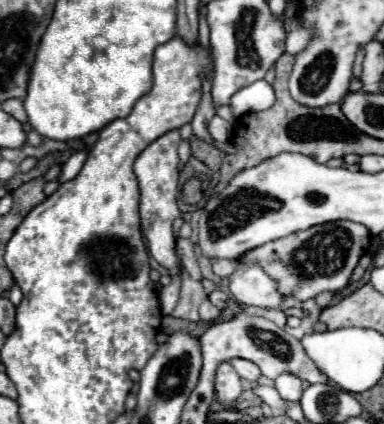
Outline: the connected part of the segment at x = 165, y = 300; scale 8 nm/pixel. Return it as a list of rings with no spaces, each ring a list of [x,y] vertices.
[[[178,260],[178,274],[172,278],[168,286],[160,290],[160,308],[164,314],[170,314],[178,302],[178,292],[180,292],[180,276],[182,276],[182,262]]]

